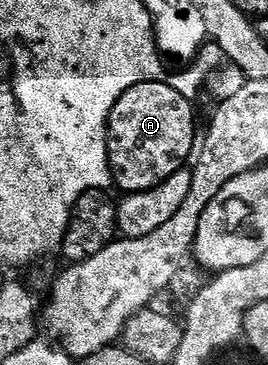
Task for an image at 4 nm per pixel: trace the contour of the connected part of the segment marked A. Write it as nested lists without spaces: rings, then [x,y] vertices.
[[[148,81],[126,90],[108,119],[107,156],[113,185],[123,193],[145,192],[161,185],[187,165],[198,133],[194,104],[168,84]]]

